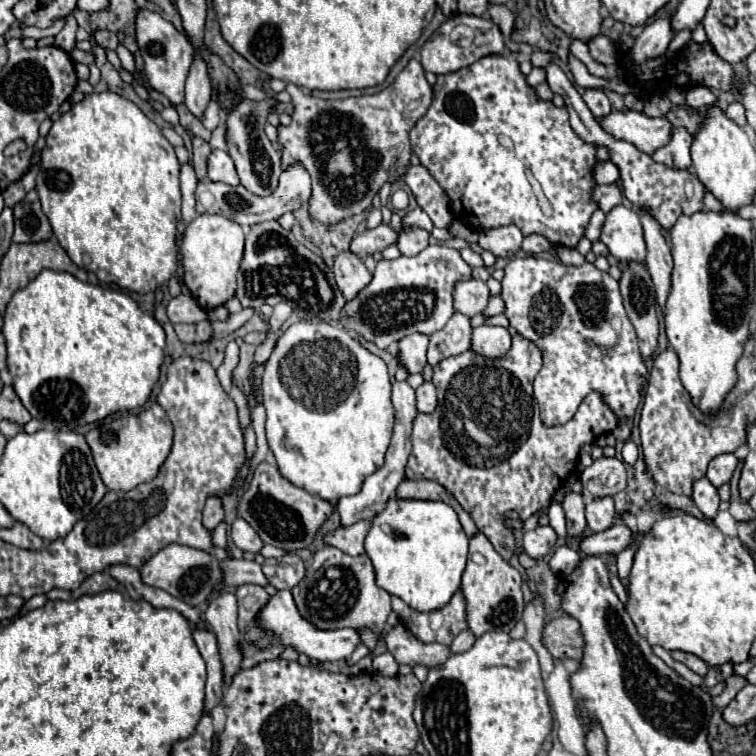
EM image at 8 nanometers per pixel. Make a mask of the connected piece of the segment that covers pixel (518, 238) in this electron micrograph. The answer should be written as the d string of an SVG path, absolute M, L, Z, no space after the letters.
M505 225L497 229L481 231L479 245L487 251L491 251L495 257L511 257L521 249L523 233L515 225Z

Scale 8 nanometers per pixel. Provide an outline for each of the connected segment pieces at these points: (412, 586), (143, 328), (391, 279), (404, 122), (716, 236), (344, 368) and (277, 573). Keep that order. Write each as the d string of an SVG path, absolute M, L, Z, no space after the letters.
M389 499L385 511L373 519L373 527L365 537L365 551L373 561L381 589L403 599L411 609L429 613L443 609L459 591L469 539L457 513L447 503Z
M43 269L27 287L19 289L11 297L11 301L5 309L5 315L3 315L3 335L5 335L5 341L7 341L7 369L13 375L15 393L19 395L19 399L23 401L27 411L33 417L41 419L47 429L49 427L51 429L61 429L61 427L77 429L81 425L99 421L99 419L107 417L109 413L141 407L149 399L151 389L159 379L159 367L163 363L163 347L165 347L165 333L163 333L161 325L153 319L153 315L149 317L147 313L143 313L139 309L139 305L129 295L125 295L123 291L117 291L117 289L103 289L99 285L83 283L77 277L73 277L71 273L57 273L57 271L51 271L51 269Z
M441 245L427 247L413 257L401 255L393 261L381 259L375 267L371 283L359 291L355 299L343 305L339 323L349 333L375 343L383 351L411 333L433 335L435 331L441 331L455 313L451 299L455 283L469 277L471 267L461 259L459 251Z
M417 57L409 61L409 65L397 75L397 79L375 95L349 97L343 101L325 101L311 95L305 95L297 85L287 85L287 93L293 101L293 121L283 127L277 125L277 141L281 143L281 169L293 167L301 163L311 175L311 199L309 199L309 217L313 221L323 223L325 227L333 227L339 221L359 215L371 207L373 197L381 191L385 183L397 183L403 177L403 171L411 165L411 127L427 113L427 107L433 99L433 87L425 79L425 71Z
M699 211L691 217L681 215L669 233L675 267L671 273L671 293L665 305L665 331L669 345L679 355L681 383L703 415L715 415L721 411L725 397L737 383L737 361L749 339L749 321L753 315L751 225L751 221L733 213Z
M297 321L287 331L283 331L281 337L277 339L277 345L275 345L269 361L265 363L265 371L263 371L261 379L263 379L263 383L261 383L263 407L267 413L267 423L265 423L267 441L269 441L269 449L273 451L273 455L277 459L277 467L279 467L281 475L285 479L289 479L293 485L303 487L303 489L307 489L307 491L311 491L327 501L339 501L345 495L359 493L365 477L369 477L371 473L375 473L383 465L383 457L385 457L385 451L389 447L391 431L395 425L395 413L393 413L393 403L391 403L391 383L389 383L389 375L387 375L387 365L383 363L383 359L371 355L361 343L357 343L353 337L349 337L349 333L345 329L333 327L329 323Z
M283 555L279 559L265 559L263 573L275 589L291 589L303 579L305 565L297 555Z

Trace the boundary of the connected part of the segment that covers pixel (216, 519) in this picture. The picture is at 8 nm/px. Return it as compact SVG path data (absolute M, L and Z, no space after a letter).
M209 497L207 505L205 505L205 511L203 511L203 527L207 531L213 531L223 519L225 519L225 515L223 515L221 501L217 497Z

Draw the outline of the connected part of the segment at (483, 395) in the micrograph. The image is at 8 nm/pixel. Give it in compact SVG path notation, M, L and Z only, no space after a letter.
M517 333L507 355L503 361L467 351L433 367L439 405L433 413L417 413L413 419L413 449L405 477L441 483L473 517L495 551L509 561L515 539L505 525L505 513L515 511L527 521L539 509L547 509L563 481L557 467L575 467L579 447L613 431L617 417L603 405L599 393L591 393L569 423L545 427L533 399L533 379L543 365L543 353Z

